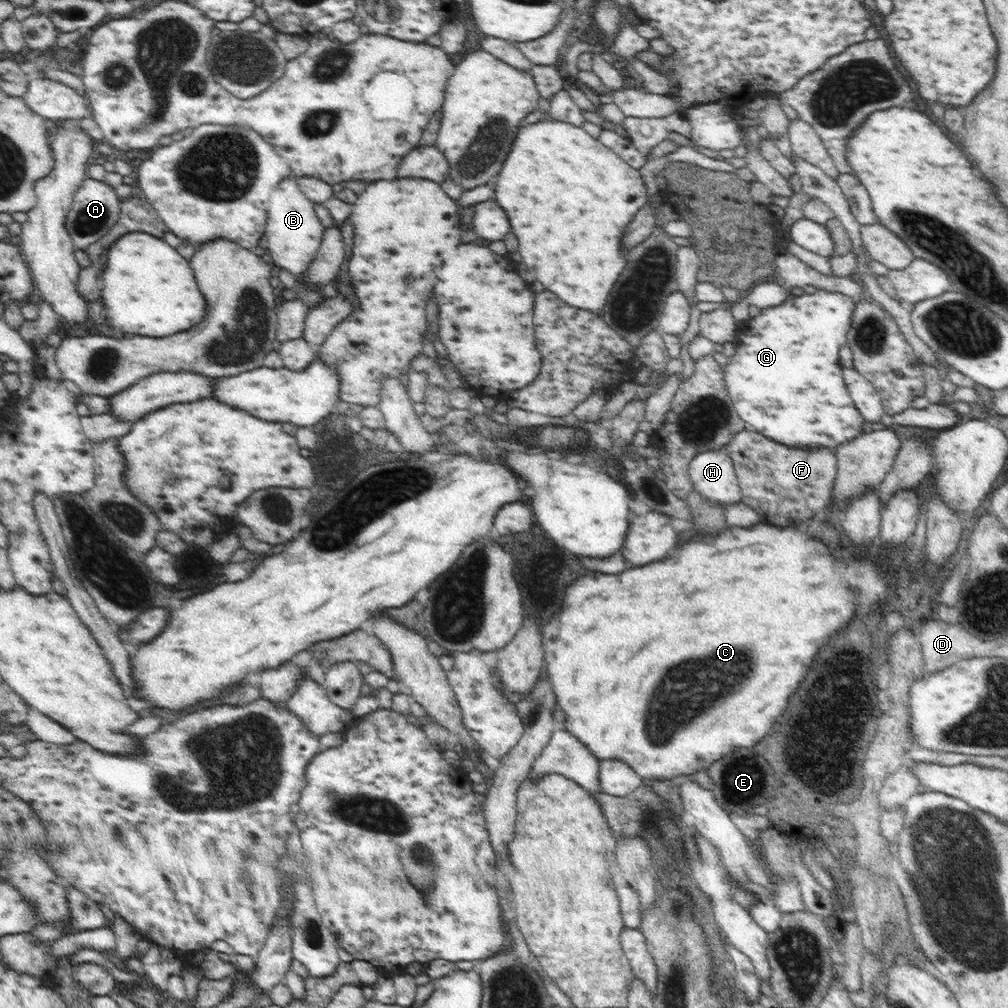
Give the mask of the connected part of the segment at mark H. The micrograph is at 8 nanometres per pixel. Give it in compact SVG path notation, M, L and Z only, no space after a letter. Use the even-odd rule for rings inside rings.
M724 448L721 450L708 450L700 452L690 460L688 468L689 478L693 484L694 490L704 496L713 504L720 504L723 509L742 501L742 493L735 469L731 458L725 453Z

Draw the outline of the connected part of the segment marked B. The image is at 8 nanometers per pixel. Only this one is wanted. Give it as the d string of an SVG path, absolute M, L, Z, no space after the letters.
M294 176L283 178L272 190L267 209L265 224L266 240L268 240L267 258L276 264L276 268L290 271L296 276L296 298L313 309L321 305L326 299L322 296L321 288L309 288L303 284L303 274L307 266L314 260L321 245L325 227L314 211L312 202L298 187Z

